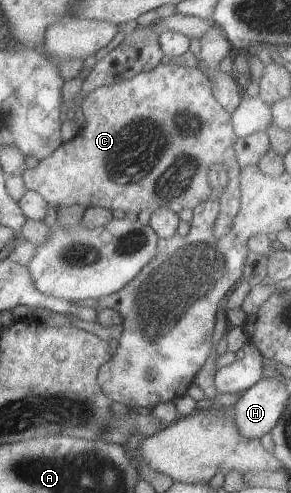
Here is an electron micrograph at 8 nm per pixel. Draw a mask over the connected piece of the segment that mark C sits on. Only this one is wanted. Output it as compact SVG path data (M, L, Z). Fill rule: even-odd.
M172 62L165 65L158 63L152 70L139 72L128 80L122 80L108 86L95 88L92 93L87 94L81 100L80 110L82 110L84 116L84 126L80 128L79 132L65 143L61 142L60 146L58 146L52 154L49 154L46 158L41 158L36 166L31 169L26 168L21 174L24 186L27 190L40 194L50 206L59 210L62 207L70 207L74 206L74 204L78 204L78 206L82 206L84 209L88 207L100 207L108 209L109 211L122 210L124 213L138 213L140 210L150 210L150 212L152 212L154 209L165 208L177 214L180 210L184 210L184 208L191 209L199 202L206 200L209 195L209 182L213 178L213 172L218 168L224 168L227 172L227 184L217 197L220 214L232 218L232 216L239 211L239 199L241 198L241 188L239 187L240 166L234 157L234 149L232 149L232 145L237 139L237 136L232 128L231 115L229 115L218 100L214 98L211 91L211 84L206 74L198 67L186 67L184 65L176 65ZM166 170L170 170L170 176L162 176L162 172L166 172Z

